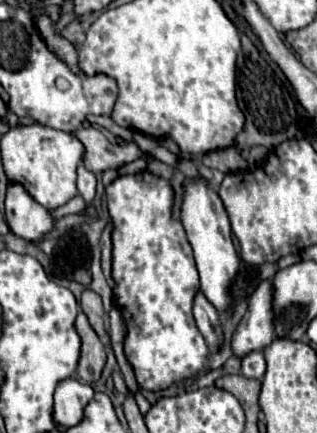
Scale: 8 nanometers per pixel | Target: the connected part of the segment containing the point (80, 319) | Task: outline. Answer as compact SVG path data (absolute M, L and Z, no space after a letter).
M83 312L77 314L75 328L81 336L81 358L79 358L79 368L77 368L77 378L85 380L87 384L97 382L101 376L101 370L105 366L105 346L101 344L99 336L91 328L87 316Z

